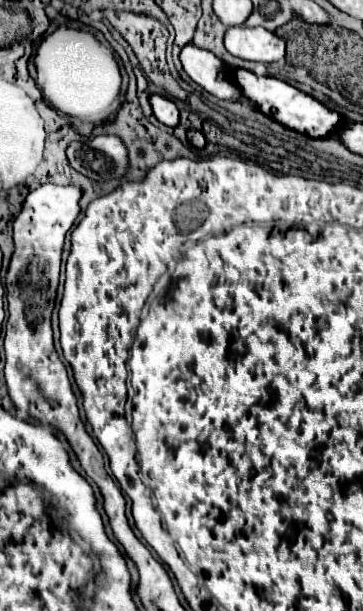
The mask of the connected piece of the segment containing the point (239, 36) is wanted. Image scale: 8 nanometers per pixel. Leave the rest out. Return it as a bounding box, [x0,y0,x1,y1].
[226,26,286,62]

